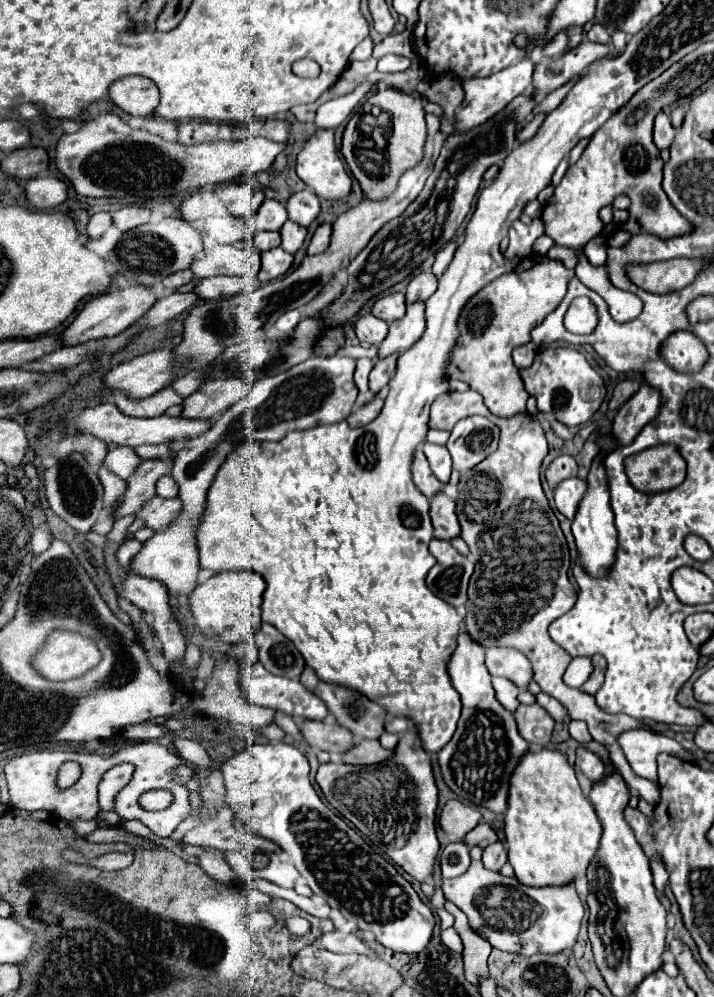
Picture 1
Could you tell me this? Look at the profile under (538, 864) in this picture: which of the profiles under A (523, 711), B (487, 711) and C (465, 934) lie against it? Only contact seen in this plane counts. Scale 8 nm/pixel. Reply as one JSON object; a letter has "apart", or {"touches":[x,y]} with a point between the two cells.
{"A":{"touches":[540,748]},"B":{"touches":[510,780]},"C":"apart"}

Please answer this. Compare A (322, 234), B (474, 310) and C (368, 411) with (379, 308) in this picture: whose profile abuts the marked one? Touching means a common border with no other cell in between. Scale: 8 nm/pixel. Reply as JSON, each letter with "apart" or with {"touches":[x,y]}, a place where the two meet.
{"A":"apart","B":"apart","C":"apart"}

